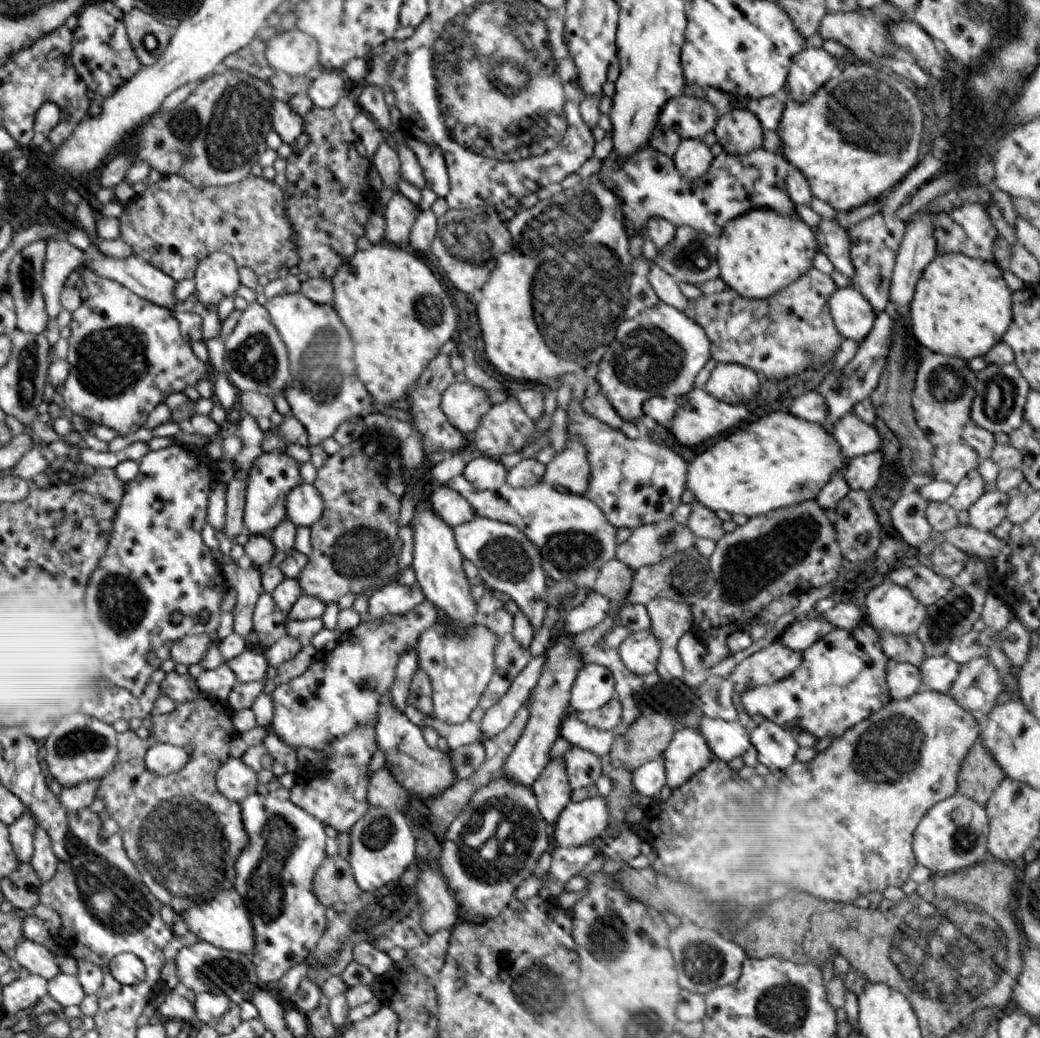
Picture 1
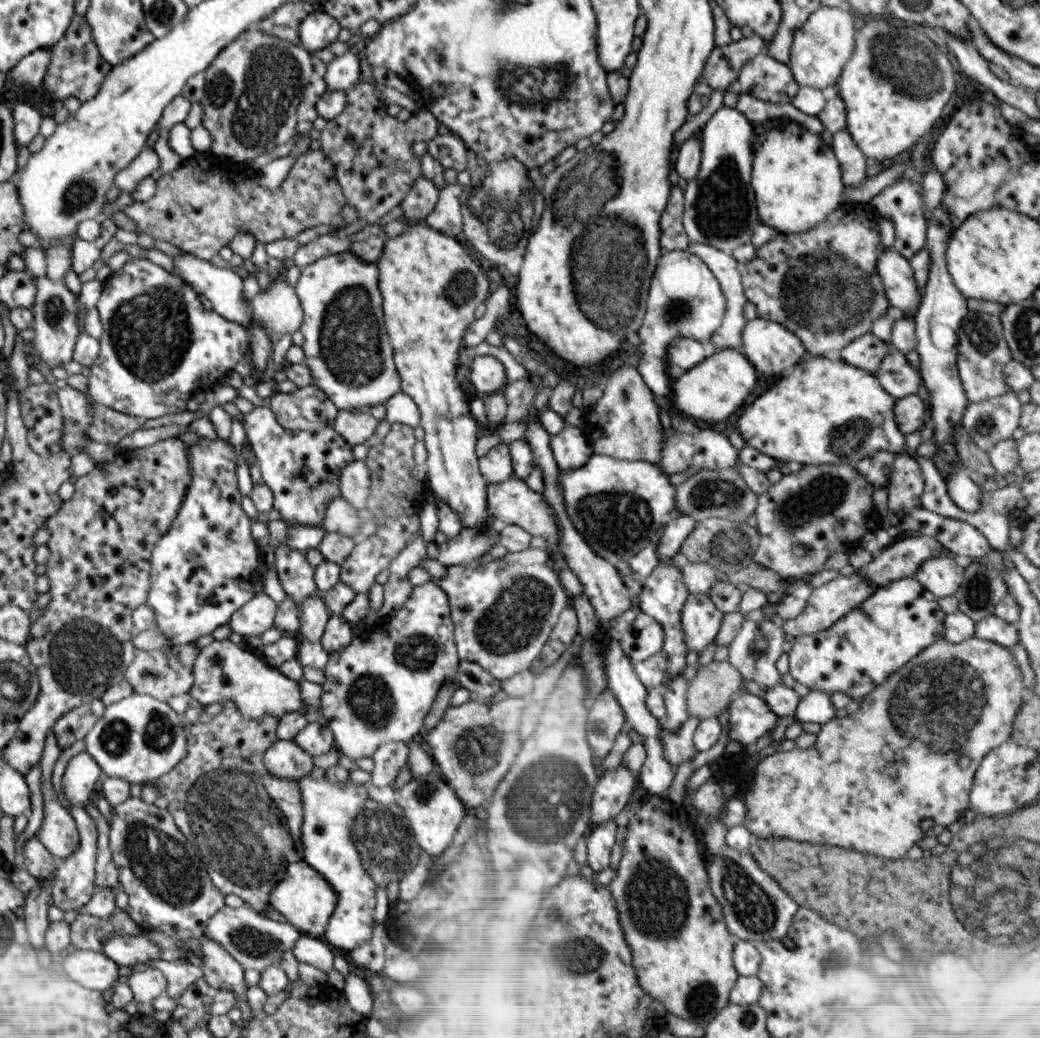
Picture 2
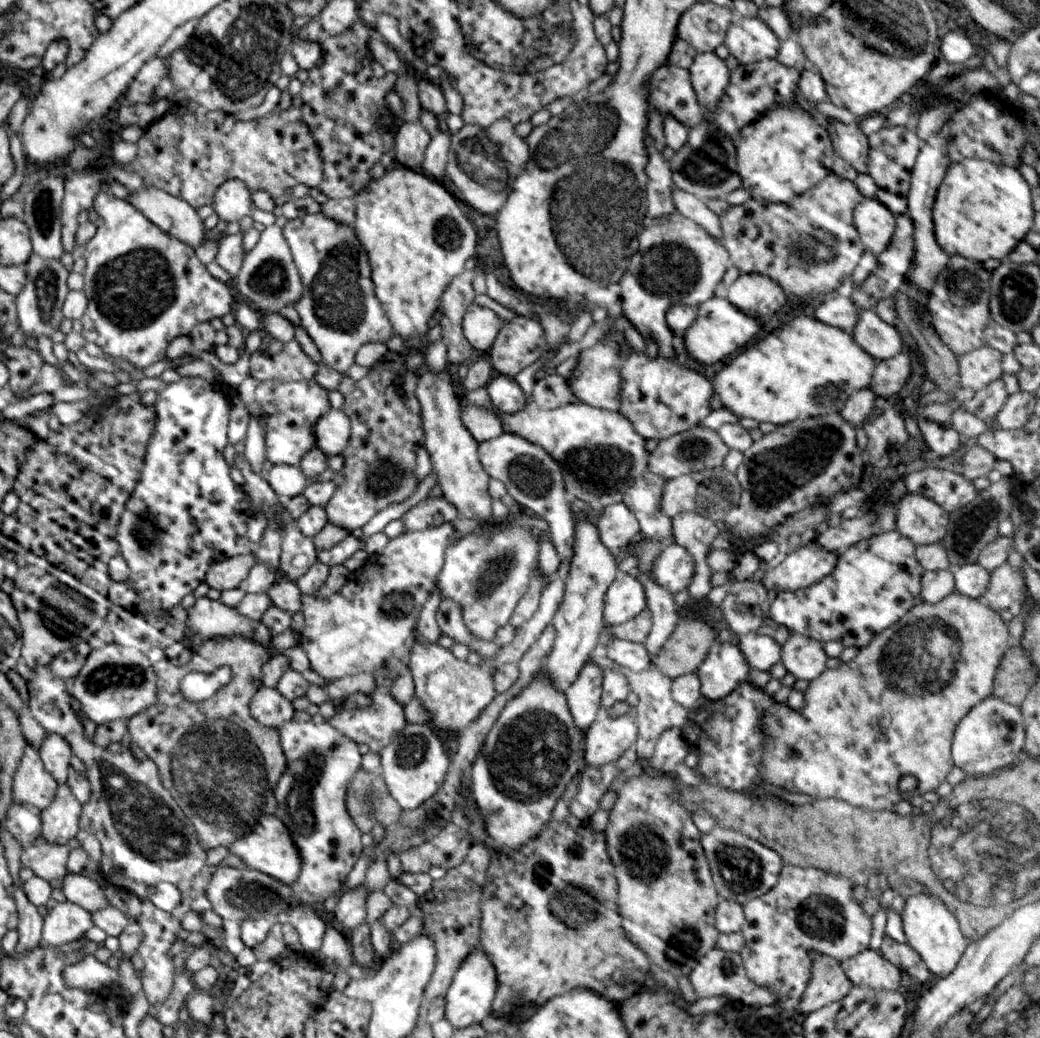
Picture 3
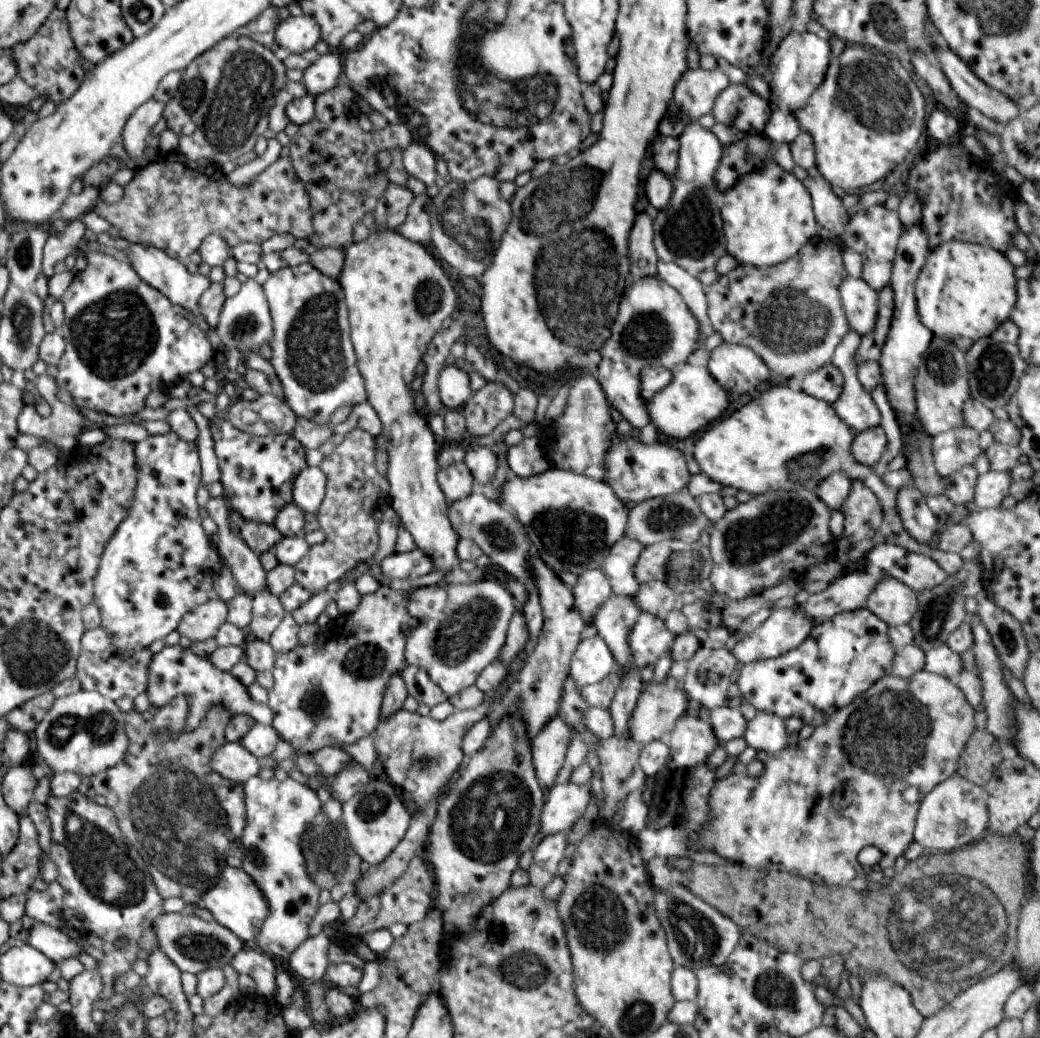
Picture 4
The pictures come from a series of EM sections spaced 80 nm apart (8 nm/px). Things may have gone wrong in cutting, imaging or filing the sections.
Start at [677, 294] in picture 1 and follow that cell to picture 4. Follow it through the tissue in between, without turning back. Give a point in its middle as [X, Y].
[694, 293]

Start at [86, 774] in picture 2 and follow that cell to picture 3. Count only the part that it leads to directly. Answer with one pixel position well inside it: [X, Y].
[56, 754]

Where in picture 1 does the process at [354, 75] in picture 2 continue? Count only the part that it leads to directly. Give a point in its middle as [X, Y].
[324, 93]

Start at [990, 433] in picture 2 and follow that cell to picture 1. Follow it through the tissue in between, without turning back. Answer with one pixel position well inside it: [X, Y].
[952, 463]

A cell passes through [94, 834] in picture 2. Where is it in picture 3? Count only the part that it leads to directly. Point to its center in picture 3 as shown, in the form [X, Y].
[59, 823]

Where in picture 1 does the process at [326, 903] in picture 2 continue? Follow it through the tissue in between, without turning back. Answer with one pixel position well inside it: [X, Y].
[225, 922]

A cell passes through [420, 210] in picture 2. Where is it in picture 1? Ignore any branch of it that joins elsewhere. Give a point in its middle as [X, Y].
[400, 215]

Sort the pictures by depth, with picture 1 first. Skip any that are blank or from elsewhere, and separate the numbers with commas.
1, 3, 4, 2

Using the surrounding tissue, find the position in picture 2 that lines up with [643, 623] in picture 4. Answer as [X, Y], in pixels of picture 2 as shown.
[690, 600]

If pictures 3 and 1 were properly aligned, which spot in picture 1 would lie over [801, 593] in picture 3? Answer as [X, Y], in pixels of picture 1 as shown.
[772, 685]

